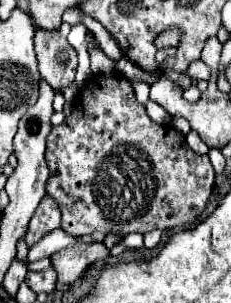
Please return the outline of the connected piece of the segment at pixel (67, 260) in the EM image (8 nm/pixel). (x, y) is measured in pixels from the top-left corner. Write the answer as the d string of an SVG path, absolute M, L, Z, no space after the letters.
M95 242L89 246L73 244L69 248L51 254L49 260L51 260L51 268L57 272L57 280L69 286L81 278L87 266L95 264L95 260L103 260L105 256L109 256L109 250L101 242Z

